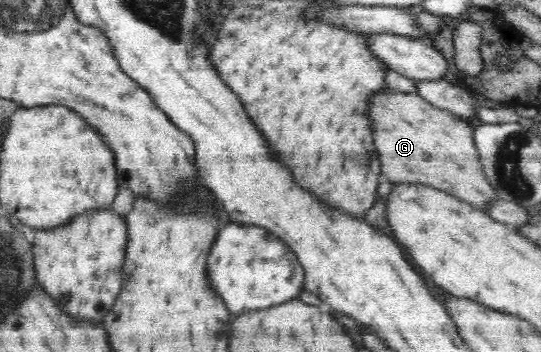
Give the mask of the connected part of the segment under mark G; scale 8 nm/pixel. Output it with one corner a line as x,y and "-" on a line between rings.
394,92
394,97
382,97
374,109
374,121
378,121
378,156
381,173
392,184
419,184
437,189
447,195
465,201
471,207
485,211
486,207
498,198
493,185
490,185
474,144
474,125
458,119
453,113
432,105
417,94

